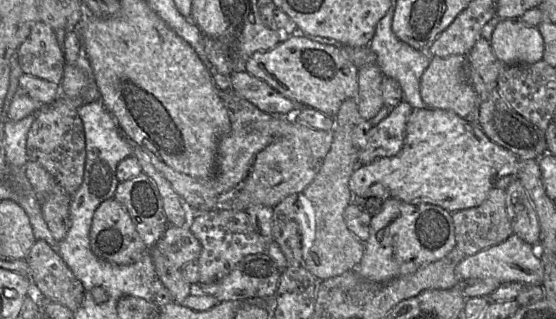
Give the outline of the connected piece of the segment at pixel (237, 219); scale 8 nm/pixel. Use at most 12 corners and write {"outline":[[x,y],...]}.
{"outline":[[245,211],[198,212],[199,282],[218,283],[267,244]]}

